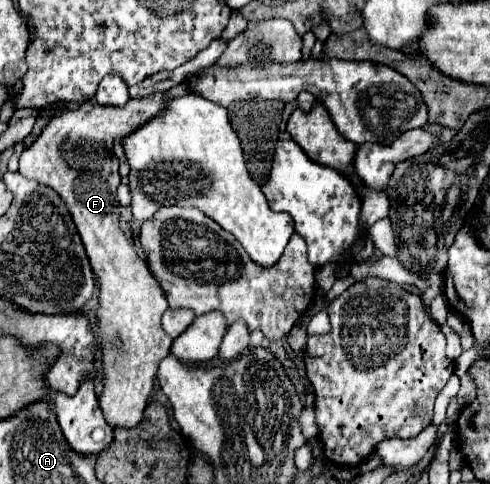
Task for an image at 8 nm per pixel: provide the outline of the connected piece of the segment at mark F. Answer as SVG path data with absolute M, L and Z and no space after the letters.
M183 82L167 92L129 100L125 106L99 106L95 102L79 104L75 110L53 116L41 136L25 148L19 160L21 176L51 186L63 198L99 280L97 340L99 348L103 348L103 390L99 408L111 428L135 428L143 420L159 362L171 348L171 338L161 328L161 316L167 310L165 294L119 222L117 188L121 176L119 158L113 148L115 142L133 134L135 128L141 128L159 116L165 110L167 100L185 94L189 94L189 88Z

